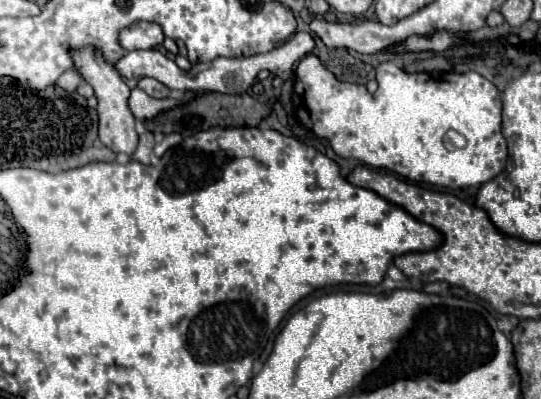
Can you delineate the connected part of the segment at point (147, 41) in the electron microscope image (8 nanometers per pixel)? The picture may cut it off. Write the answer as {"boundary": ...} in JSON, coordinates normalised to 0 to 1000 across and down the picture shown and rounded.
{"boundary":[[[250,55],[227,80],[220,80],[220,110],[231,125],[279,125],[294,110],[301,110],[301,75],[294,60],[283,55]]]}

